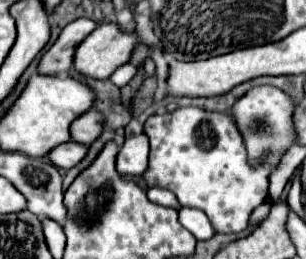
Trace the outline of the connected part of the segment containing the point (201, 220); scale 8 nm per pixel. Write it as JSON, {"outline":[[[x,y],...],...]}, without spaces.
{"outline":[[[181,207],[179,209],[179,221],[187,231],[191,231],[195,235],[195,239],[205,241],[205,239],[211,239],[215,235],[215,231],[211,229],[205,213],[201,213],[193,207]]]}

